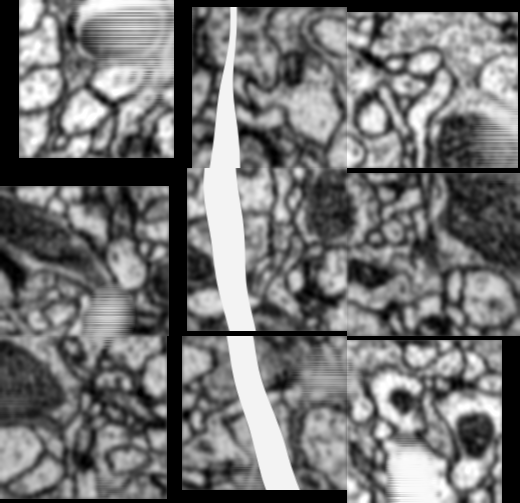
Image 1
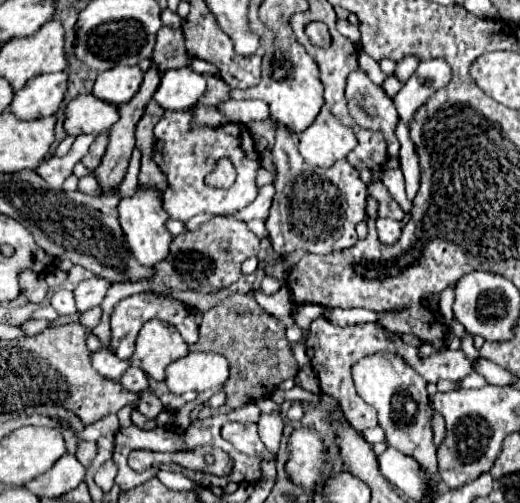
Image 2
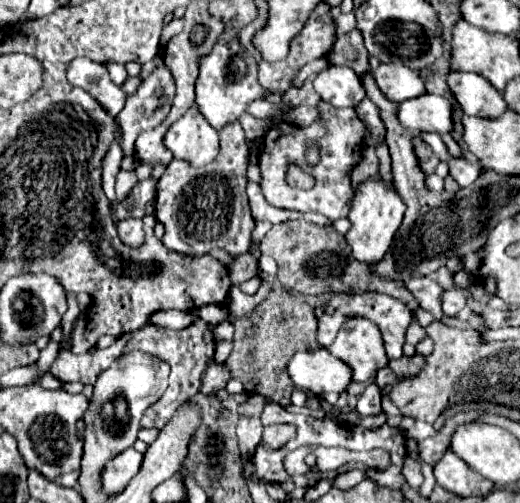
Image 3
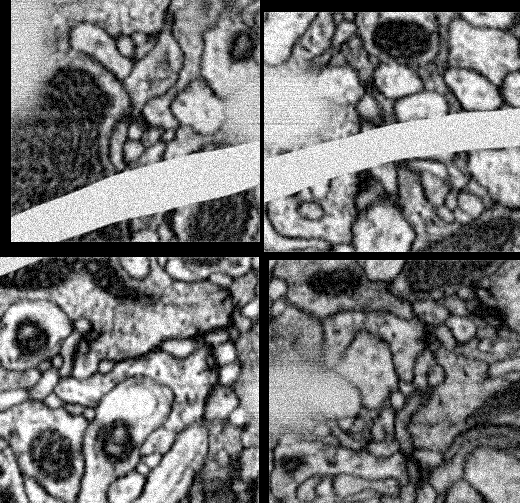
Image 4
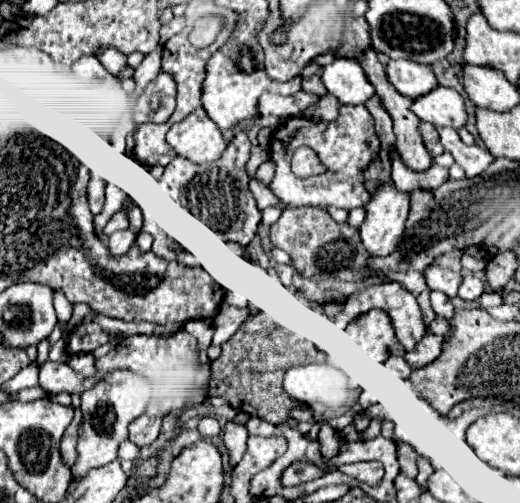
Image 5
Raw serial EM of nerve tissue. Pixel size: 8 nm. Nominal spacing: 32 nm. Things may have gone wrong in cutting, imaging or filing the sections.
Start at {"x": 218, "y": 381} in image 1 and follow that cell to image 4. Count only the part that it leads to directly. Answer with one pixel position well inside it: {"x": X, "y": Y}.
{"x": 292, "y": 346}

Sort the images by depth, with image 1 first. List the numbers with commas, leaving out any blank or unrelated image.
1, 5, 2, 3, 4

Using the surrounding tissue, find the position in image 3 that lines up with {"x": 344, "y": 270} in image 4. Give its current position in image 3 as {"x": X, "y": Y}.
{"x": 332, "y": 249}

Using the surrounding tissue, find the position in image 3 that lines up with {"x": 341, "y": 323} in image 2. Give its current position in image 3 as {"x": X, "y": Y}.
{"x": 178, "y": 323}

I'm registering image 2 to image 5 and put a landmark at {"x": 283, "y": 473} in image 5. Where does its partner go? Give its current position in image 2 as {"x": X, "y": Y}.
{"x": 225, "y": 460}

